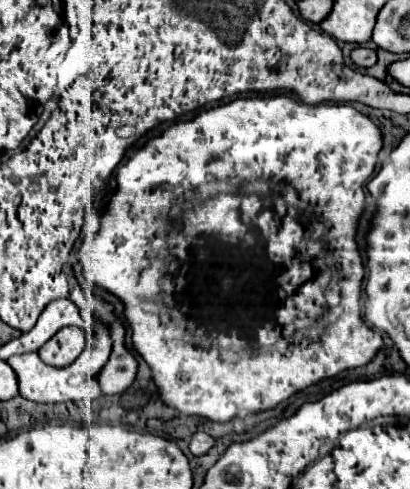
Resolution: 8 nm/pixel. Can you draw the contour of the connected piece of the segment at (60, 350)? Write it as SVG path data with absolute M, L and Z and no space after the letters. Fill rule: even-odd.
M66 327L38 349L38 357L50 367L70 365L86 349L86 331L80 327Z

